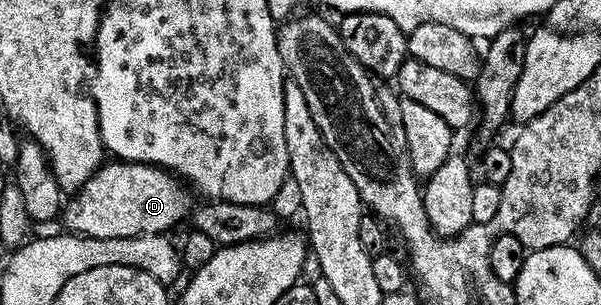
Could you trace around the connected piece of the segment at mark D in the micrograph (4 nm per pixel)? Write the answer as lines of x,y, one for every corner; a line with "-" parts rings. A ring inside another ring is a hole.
107,163
84,189
70,198
65,209
66,228
78,237
97,240
167,235
192,216
190,195
166,170
151,165

